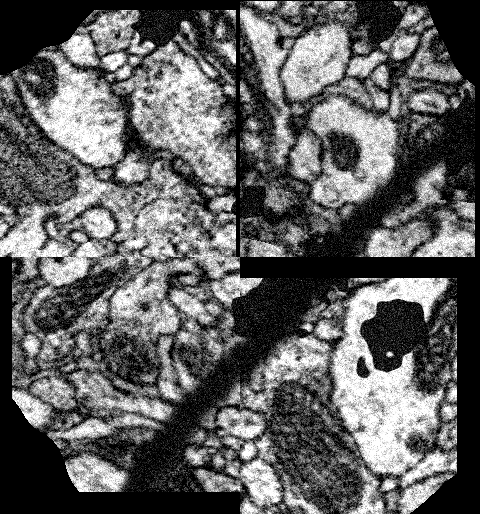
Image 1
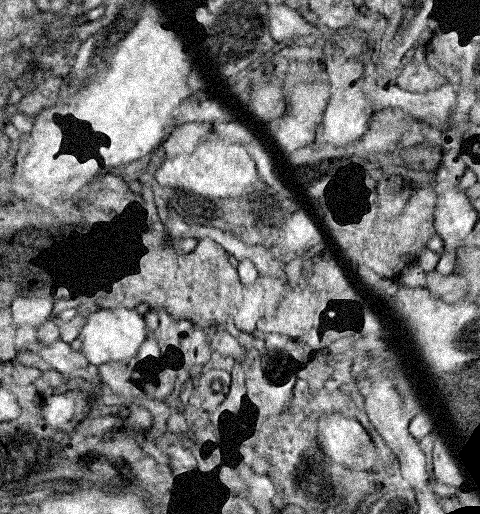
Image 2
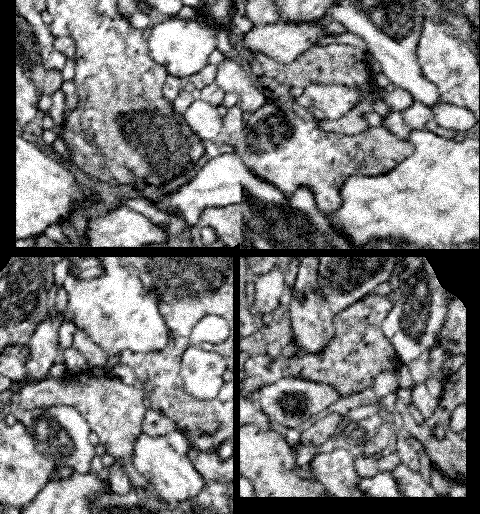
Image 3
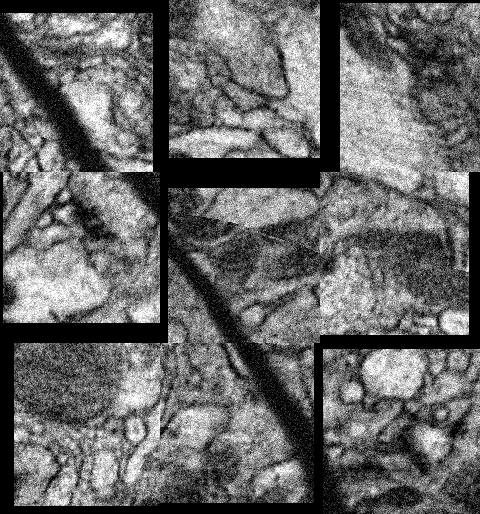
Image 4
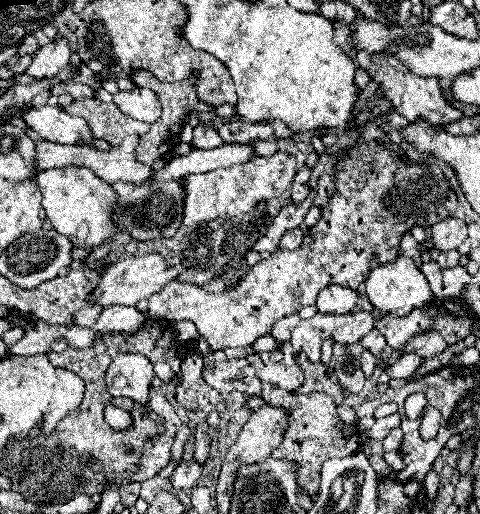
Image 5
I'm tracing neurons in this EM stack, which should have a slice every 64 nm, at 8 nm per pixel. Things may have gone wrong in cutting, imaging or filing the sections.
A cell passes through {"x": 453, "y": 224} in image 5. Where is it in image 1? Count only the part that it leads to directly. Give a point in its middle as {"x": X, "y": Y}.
{"x": 258, "y": 477}

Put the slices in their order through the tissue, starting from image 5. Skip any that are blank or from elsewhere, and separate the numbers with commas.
5, 3, 4, 2, 1

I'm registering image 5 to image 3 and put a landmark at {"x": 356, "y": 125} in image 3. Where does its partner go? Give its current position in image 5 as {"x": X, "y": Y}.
{"x": 175, "y": 93}

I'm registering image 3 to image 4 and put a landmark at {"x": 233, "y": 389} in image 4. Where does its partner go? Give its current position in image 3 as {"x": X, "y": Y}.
{"x": 307, "y": 363}

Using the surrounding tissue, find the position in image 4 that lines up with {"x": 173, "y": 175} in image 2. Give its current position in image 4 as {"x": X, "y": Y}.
{"x": 302, "y": 206}

